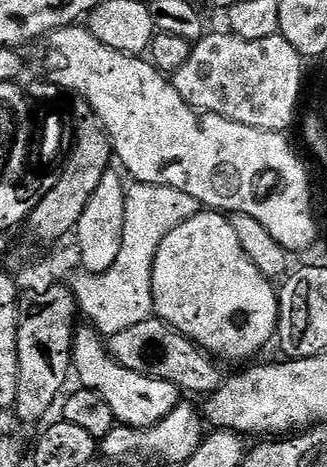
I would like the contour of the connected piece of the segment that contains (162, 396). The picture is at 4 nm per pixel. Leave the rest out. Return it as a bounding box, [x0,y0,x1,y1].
[71,327,181,428]

